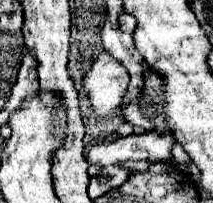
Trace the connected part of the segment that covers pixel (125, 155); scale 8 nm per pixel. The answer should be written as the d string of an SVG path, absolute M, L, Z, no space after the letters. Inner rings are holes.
M149 131L129 135L115 141L101 141L85 153L89 165L107 167L121 161L167 161L171 157L173 137L167 131Z

